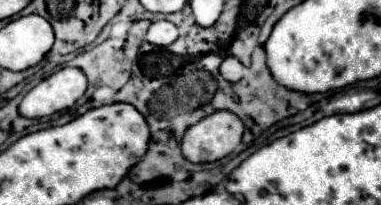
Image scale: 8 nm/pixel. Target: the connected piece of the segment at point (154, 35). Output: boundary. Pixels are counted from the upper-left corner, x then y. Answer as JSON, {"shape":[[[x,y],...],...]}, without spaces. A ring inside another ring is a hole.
{"shape":[[[158,20],[148,28],[146,40],[154,46],[170,46],[178,38],[178,28],[168,20]]]}

